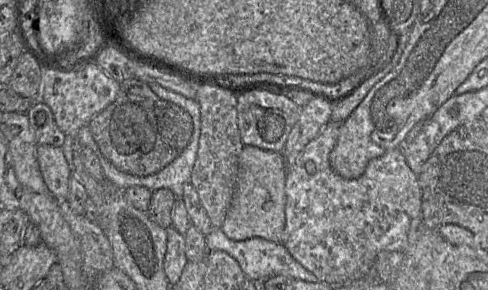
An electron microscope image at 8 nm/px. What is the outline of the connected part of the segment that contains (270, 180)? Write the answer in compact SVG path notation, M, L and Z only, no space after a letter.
M244 145L238 159L237 181L221 229L235 241L260 237L284 242L286 164L282 153Z

